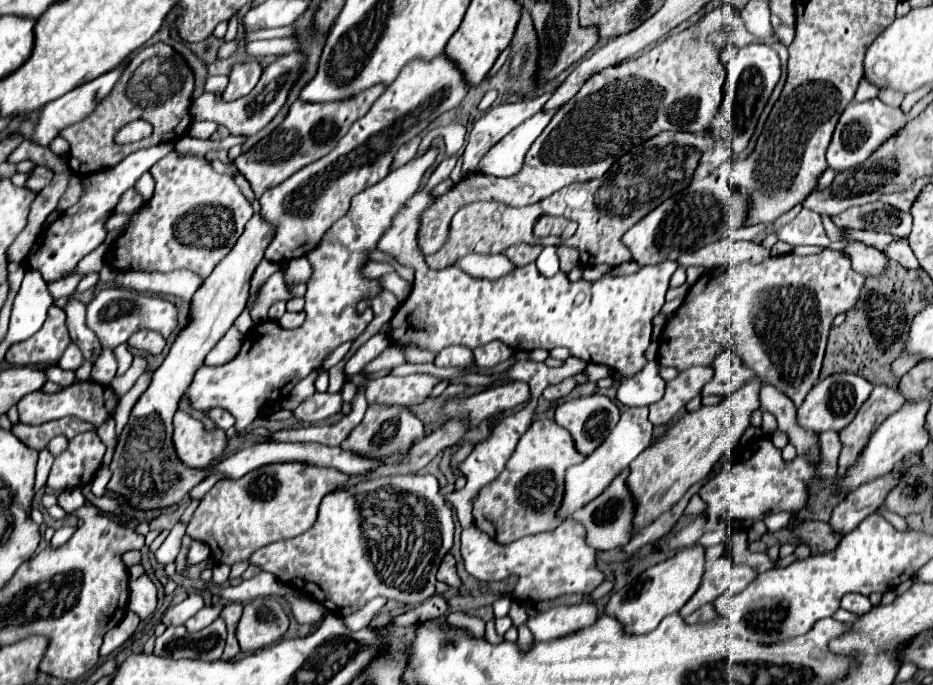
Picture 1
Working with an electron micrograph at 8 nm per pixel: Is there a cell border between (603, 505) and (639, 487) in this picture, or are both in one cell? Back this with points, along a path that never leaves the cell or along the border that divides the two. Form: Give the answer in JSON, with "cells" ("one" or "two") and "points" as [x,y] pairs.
{"cells":"two","points":[[629,469],[629,476],[626,480],[626,486],[630,491],[634,503],[634,515],[632,518],[631,537]]}

